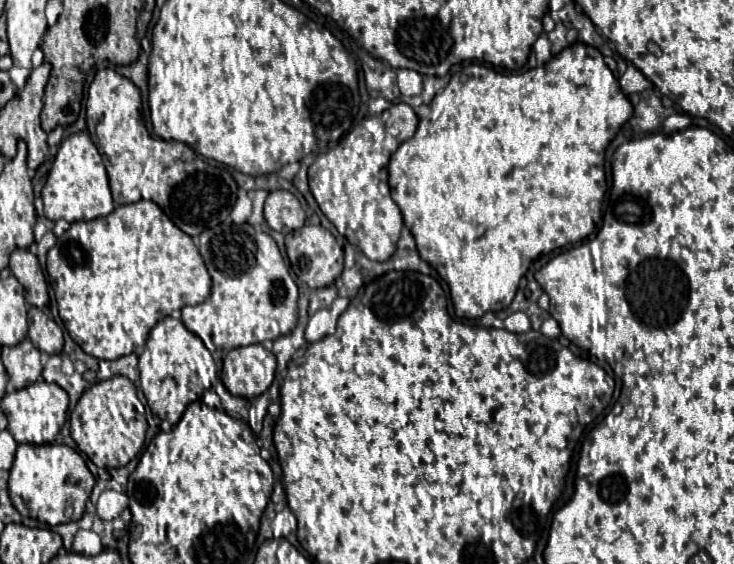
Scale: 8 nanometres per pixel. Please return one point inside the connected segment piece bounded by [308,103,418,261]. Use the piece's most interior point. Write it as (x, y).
(350, 184)

